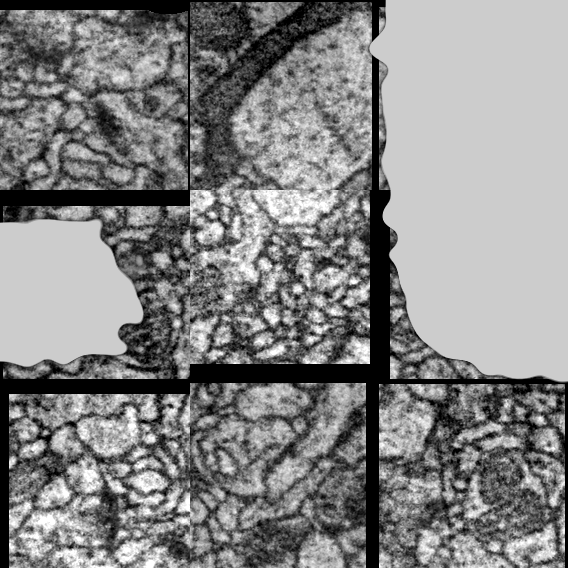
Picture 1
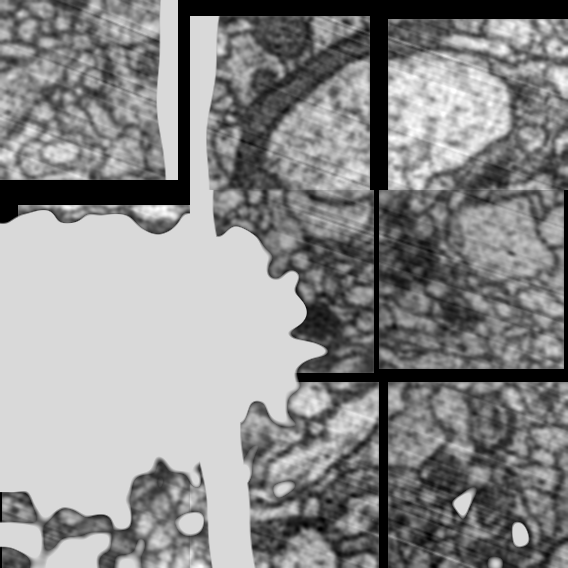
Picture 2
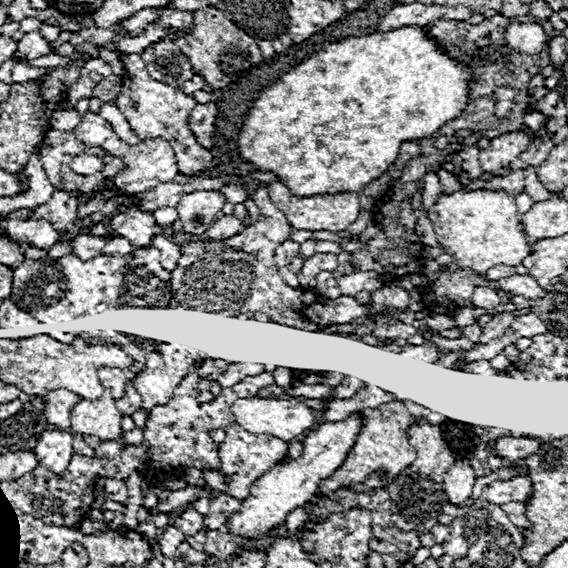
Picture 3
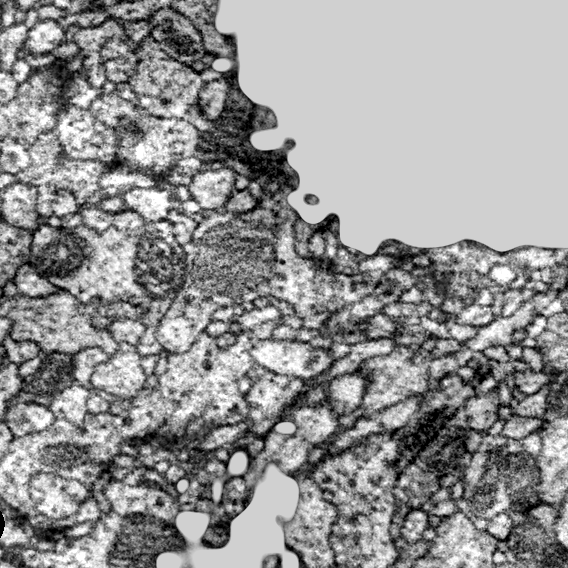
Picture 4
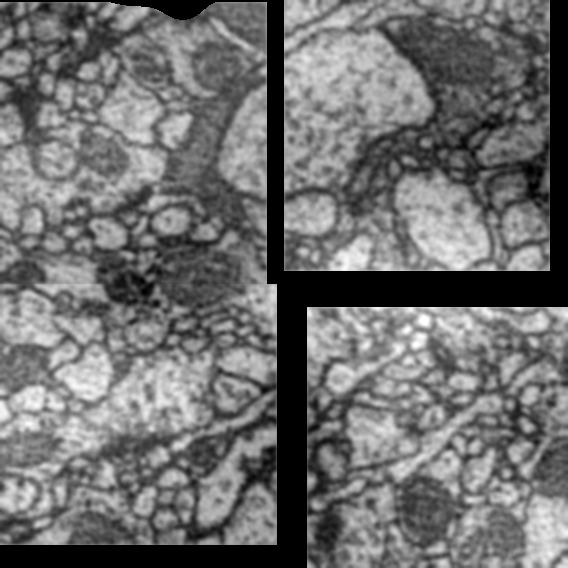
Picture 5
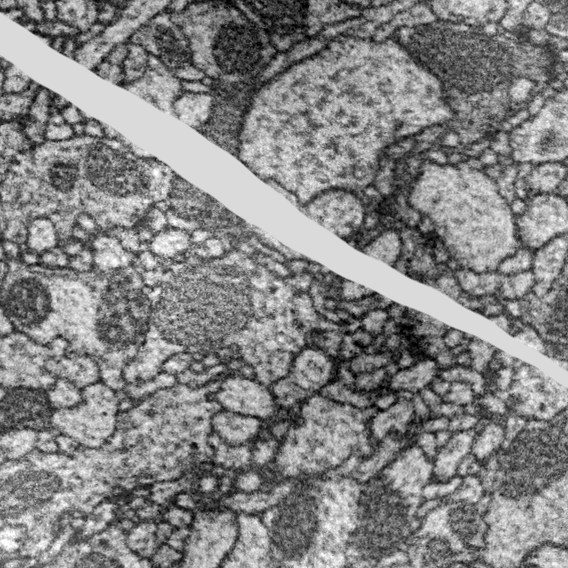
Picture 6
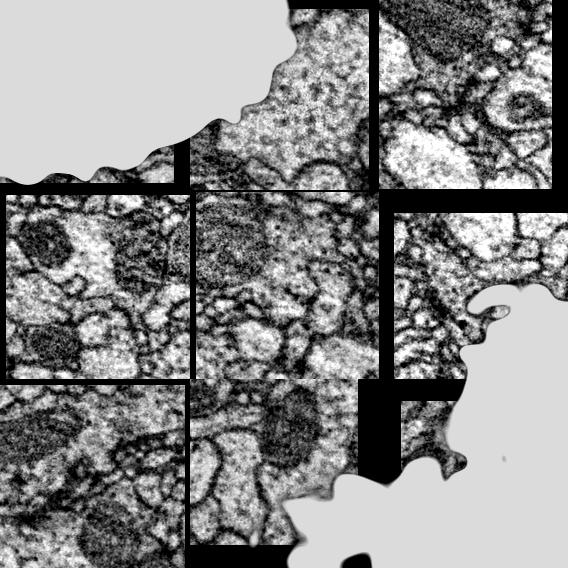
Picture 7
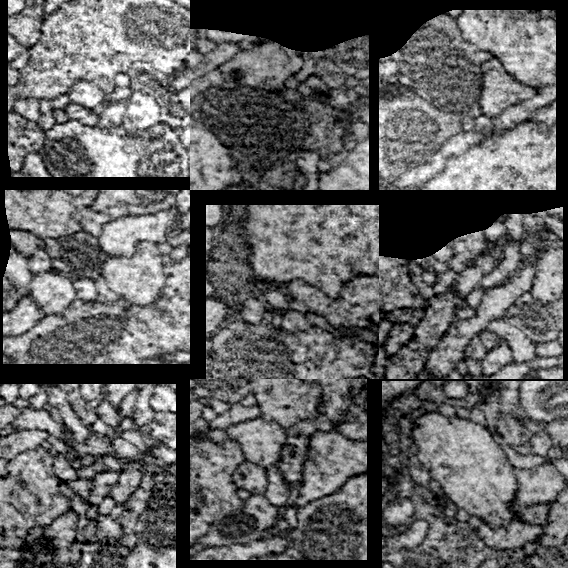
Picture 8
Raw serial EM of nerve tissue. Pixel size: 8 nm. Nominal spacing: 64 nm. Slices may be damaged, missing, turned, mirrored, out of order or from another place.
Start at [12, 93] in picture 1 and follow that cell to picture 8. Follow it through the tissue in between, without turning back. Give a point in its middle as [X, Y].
[400, 334]

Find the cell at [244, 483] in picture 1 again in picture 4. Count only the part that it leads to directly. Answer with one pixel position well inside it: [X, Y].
[268, 396]

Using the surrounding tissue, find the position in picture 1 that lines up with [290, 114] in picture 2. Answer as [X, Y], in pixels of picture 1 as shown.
[240, 104]

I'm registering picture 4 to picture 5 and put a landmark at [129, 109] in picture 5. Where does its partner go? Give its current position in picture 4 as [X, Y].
[157, 82]

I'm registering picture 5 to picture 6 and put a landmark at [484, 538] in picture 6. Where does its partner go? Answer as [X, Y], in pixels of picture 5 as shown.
[518, 542]

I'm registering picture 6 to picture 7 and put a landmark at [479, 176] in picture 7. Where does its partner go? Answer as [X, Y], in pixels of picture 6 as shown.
[506, 206]

